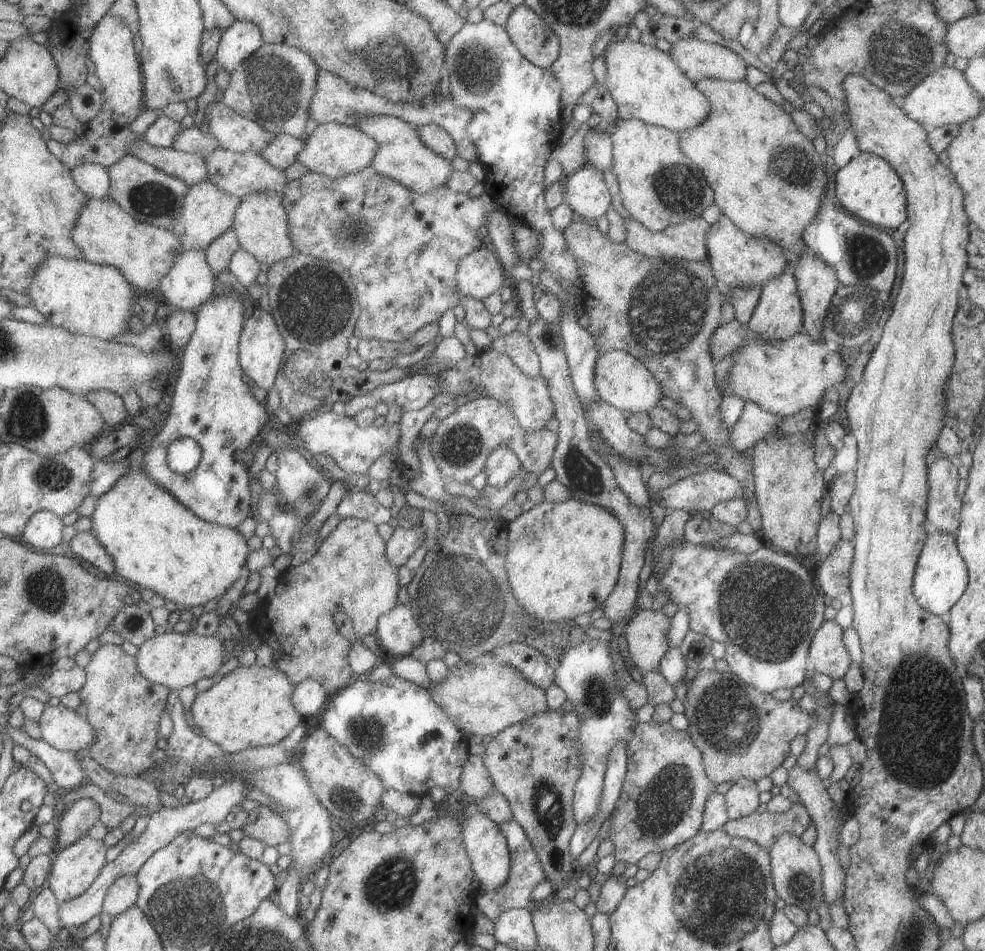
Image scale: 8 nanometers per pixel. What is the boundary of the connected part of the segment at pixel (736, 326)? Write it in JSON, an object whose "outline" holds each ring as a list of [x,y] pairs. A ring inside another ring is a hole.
{"outline":[[[732,319],[726,324],[721,324],[710,340],[710,350],[715,362],[721,361],[725,356],[732,354],[736,348],[744,346],[749,324],[738,319]]]}

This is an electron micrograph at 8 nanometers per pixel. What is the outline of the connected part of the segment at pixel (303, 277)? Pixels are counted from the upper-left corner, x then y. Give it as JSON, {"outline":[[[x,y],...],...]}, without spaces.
{"outline":[[[296,252],[291,258],[269,266],[267,282],[271,315],[286,345],[273,388],[280,396],[281,406],[288,410],[293,420],[307,417],[338,401],[346,403],[376,386],[432,369],[424,359],[408,368],[391,366],[379,373],[362,373],[348,364],[348,338],[353,335],[361,312],[353,278],[338,262]]]}

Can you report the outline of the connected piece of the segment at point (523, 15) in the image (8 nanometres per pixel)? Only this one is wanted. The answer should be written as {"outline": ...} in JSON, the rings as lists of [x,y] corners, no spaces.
{"outline":[[[517,6],[505,28],[520,54],[532,64],[548,70],[556,62],[561,49],[558,35],[532,8]]]}

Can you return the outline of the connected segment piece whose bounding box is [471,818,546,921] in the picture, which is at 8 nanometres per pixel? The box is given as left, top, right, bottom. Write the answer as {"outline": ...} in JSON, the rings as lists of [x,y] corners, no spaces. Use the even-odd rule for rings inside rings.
{"outline":[[[512,818],[510,822],[502,822],[502,824],[498,824],[498,828],[506,836],[512,858],[510,878],[508,878],[508,882],[504,886],[496,888],[494,892],[485,892],[484,894],[477,892],[476,905],[472,906],[471,910],[474,917],[481,914],[492,921],[495,918],[497,919],[499,914],[504,914],[507,910],[520,907],[529,908],[529,902],[533,900],[532,890],[534,890],[534,886],[540,884],[546,878],[538,854],[536,854],[528,835],[524,832],[522,826],[516,822],[516,819]]]}

